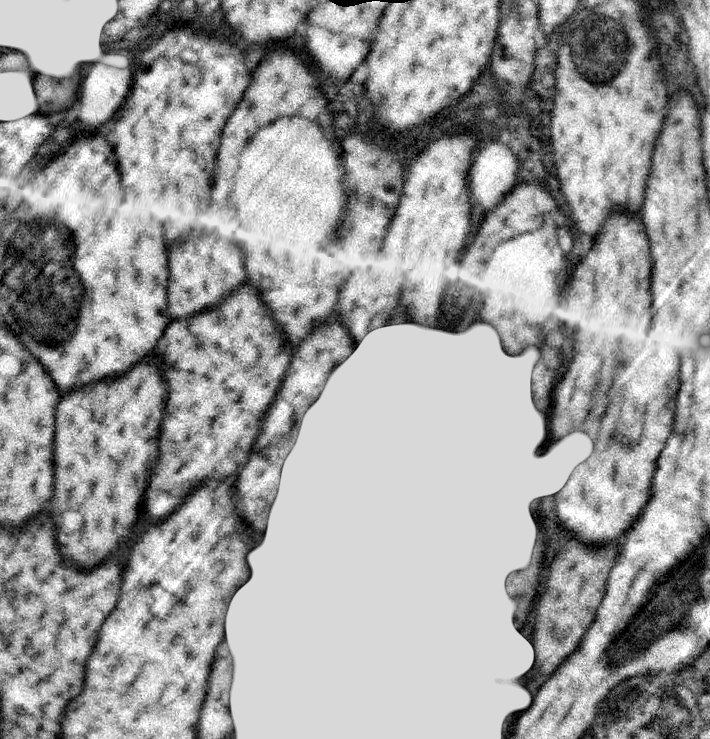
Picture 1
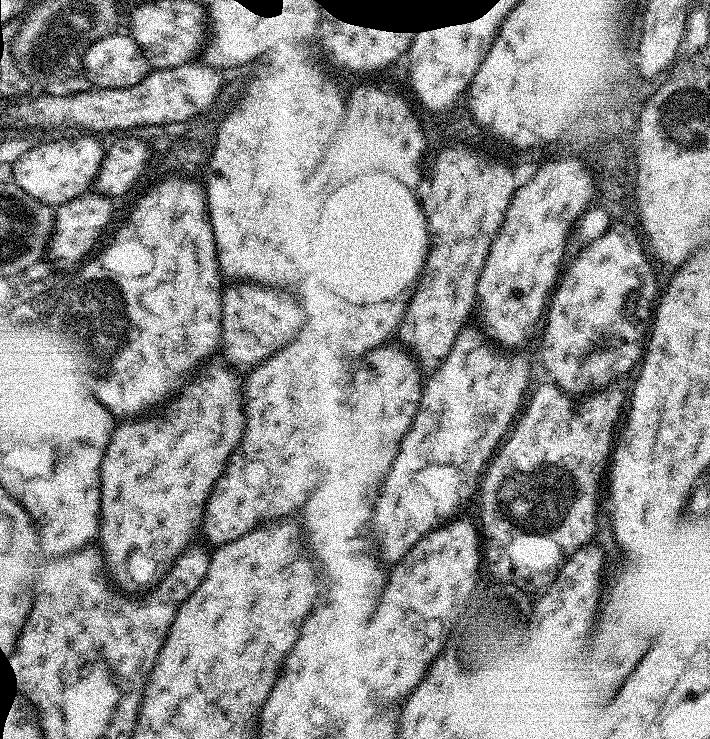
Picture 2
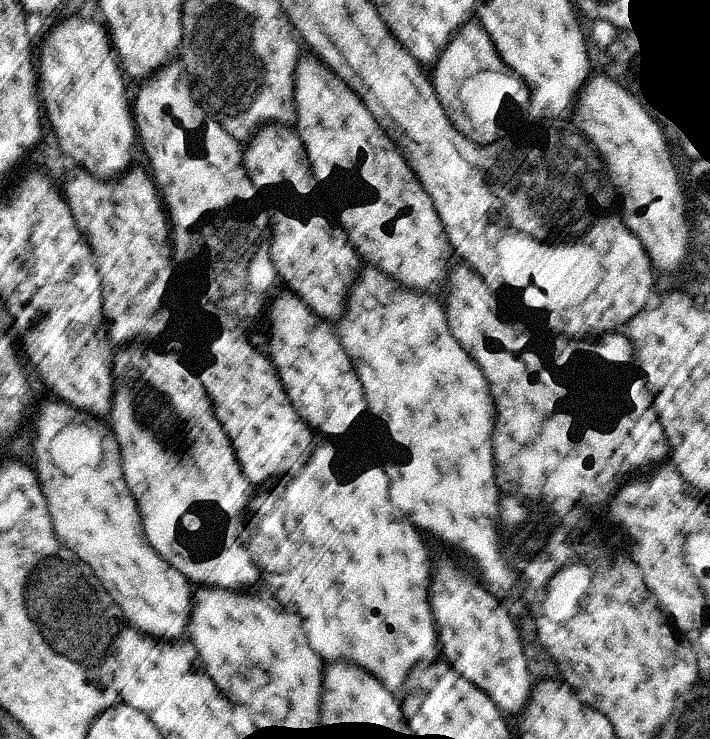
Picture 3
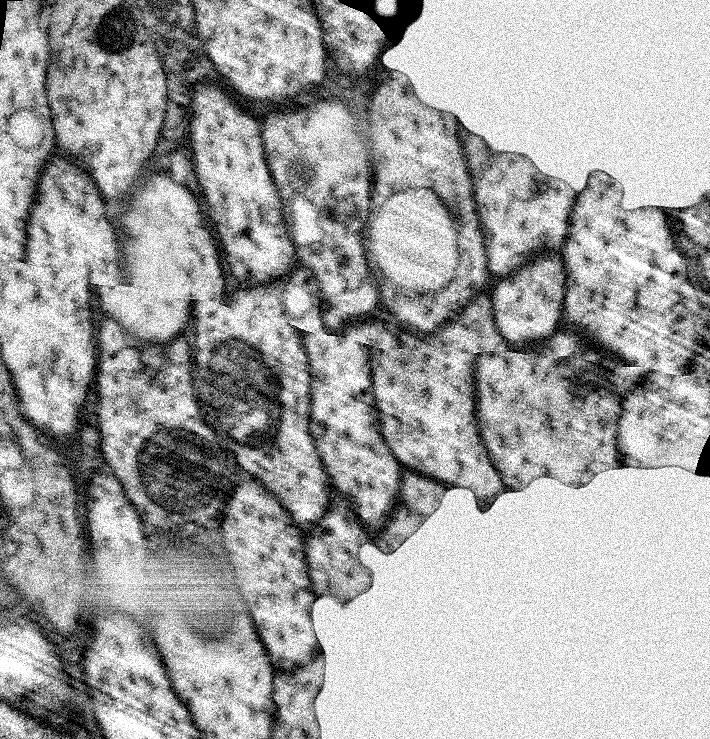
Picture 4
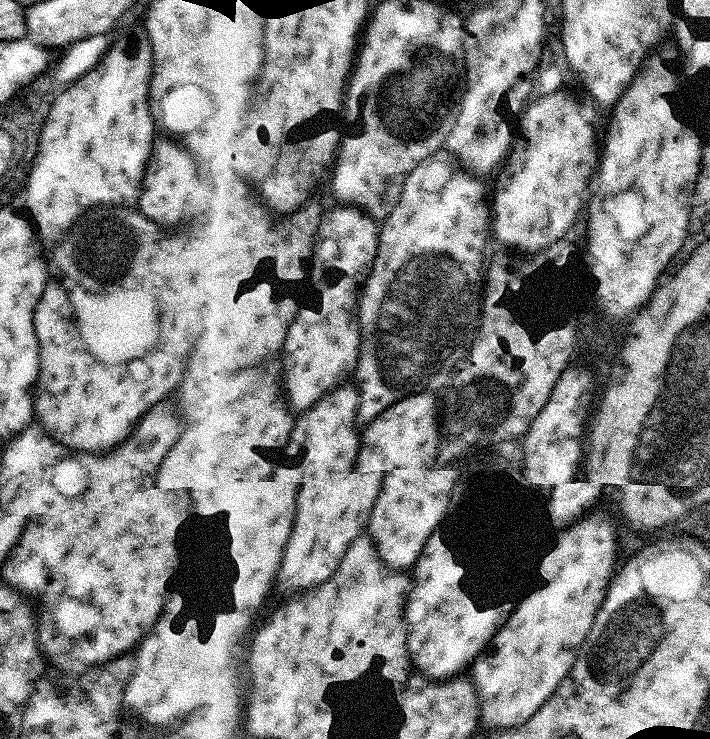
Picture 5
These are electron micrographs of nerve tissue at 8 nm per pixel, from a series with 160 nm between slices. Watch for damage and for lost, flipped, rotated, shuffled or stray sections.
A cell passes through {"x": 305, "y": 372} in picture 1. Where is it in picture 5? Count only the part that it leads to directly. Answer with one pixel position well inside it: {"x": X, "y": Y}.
{"x": 323, "y": 346}

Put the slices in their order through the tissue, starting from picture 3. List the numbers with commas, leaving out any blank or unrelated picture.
3, 5, 4, 2, 1

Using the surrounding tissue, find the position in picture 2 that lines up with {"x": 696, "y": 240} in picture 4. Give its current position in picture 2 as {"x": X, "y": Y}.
{"x": 98, "y": 210}

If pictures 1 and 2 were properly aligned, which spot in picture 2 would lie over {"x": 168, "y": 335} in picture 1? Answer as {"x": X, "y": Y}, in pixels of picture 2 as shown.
{"x": 215, "y": 404}

